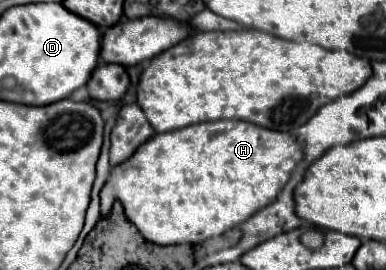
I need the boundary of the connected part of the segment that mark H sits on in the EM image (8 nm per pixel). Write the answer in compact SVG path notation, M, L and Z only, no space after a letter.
M210 121L182 127L178 131L154 133L142 143L130 159L110 169L110 175L100 191L102 213L108 215L114 201L120 201L126 219L138 225L142 237L158 245L202 243L210 237L246 221L258 209L270 205L284 183L290 179L292 169L302 159L298 141L290 133L270 131L246 121Z

